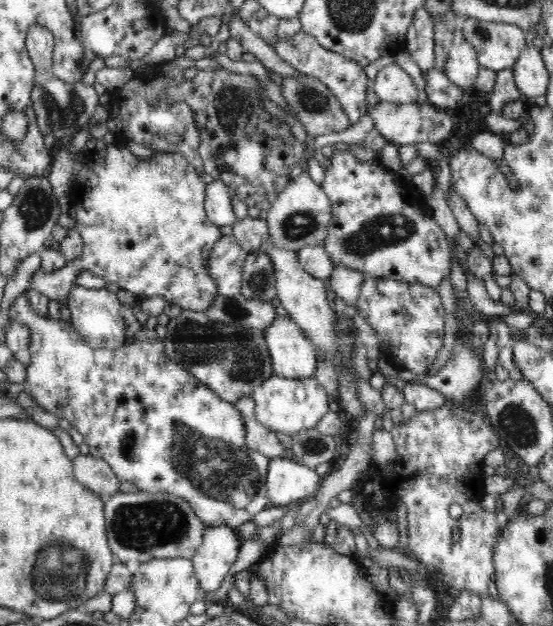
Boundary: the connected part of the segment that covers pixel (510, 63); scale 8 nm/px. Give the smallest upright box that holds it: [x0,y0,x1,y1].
[460,18,527,71]

